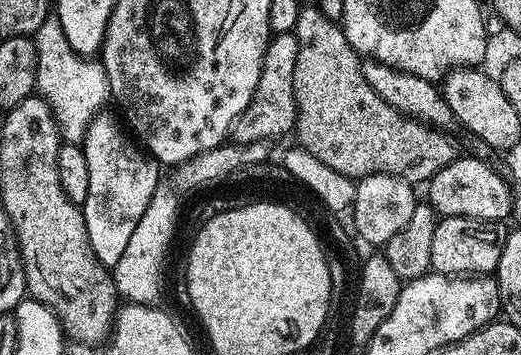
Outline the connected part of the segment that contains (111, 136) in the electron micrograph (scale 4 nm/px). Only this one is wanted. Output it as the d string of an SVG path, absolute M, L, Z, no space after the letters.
M98 113L92 119L81 142L88 166L88 192L81 207L92 250L99 261L112 268L158 191L161 168L156 161L148 163L148 157L138 145L127 143L116 120L105 113Z

